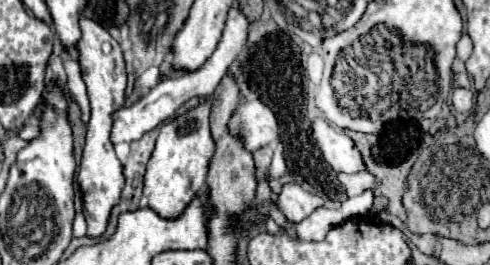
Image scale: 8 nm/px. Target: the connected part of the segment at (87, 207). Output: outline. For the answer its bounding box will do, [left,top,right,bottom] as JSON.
[78,18,126,238]

